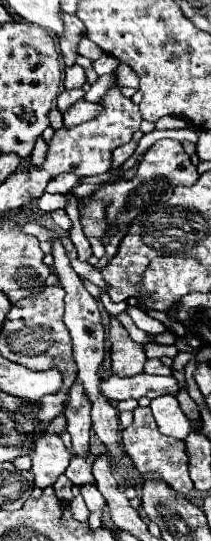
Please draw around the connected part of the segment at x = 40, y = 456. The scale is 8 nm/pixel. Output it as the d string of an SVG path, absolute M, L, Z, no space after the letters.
M57 416L49 424L47 434L35 440L33 454L31 454L31 460L33 460L31 472L33 472L35 484L39 488L53 486L55 480L59 478L59 474L63 474L65 468L69 466L71 452L63 446L63 442L59 438L59 432L65 430L65 424L67 424L65 416Z

